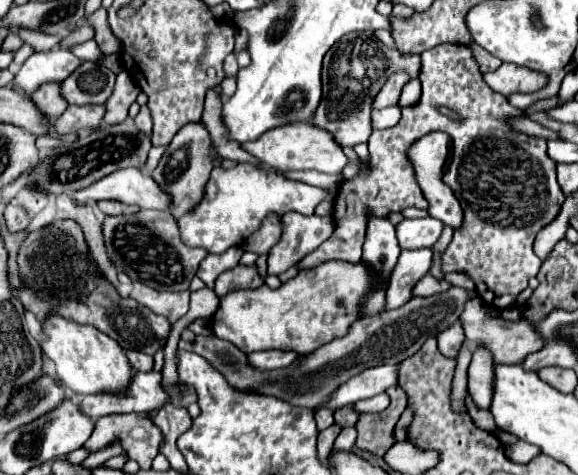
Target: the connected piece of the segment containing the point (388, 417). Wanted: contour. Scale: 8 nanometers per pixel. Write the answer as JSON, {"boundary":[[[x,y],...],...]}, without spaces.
{"boundary":[[[390,386],[386,394],[390,396],[390,406],[382,412],[362,412],[360,418],[372,420],[360,420],[356,424],[358,438],[354,446],[360,450],[368,450],[374,456],[384,456],[386,450],[394,444],[392,428],[396,426],[406,406],[406,396],[400,386]]]}

